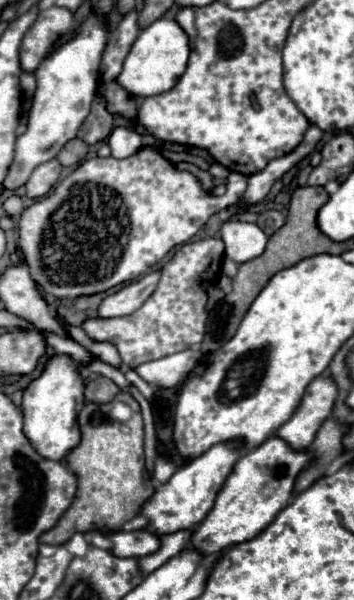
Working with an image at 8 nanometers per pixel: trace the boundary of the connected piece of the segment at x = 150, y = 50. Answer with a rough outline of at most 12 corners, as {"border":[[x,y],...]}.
{"border":[[172,18],[138,34],[116,82],[142,98],[184,74],[188,34]]}

